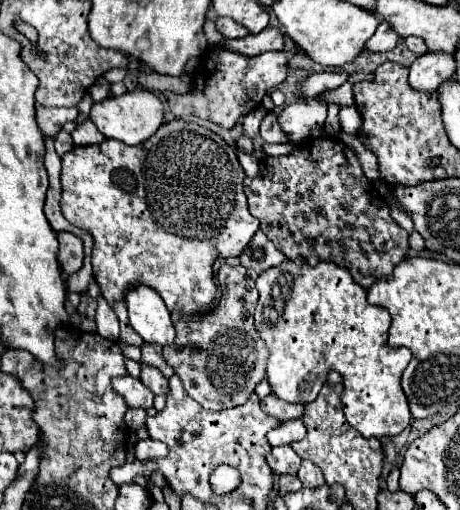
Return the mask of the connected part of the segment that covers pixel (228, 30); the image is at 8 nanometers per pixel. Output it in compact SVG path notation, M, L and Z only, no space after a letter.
M218 18L216 20L216 28L218 28L218 32L224 36L224 38L244 38L244 36L248 36L250 32L244 28L244 26L240 26L240 24L236 24L234 20L230 20L230 18Z

